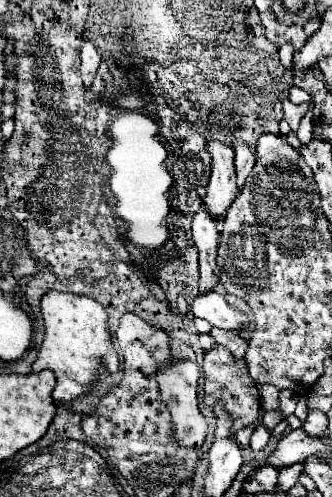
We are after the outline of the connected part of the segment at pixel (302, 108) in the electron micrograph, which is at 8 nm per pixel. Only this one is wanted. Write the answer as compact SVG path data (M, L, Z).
M285 98L283 102L283 112L285 112L285 120L289 122L289 126L291 126L291 130L293 132L297 132L297 128L299 128L299 122L301 122L301 118L305 116L305 112L307 112L307 104L293 104L289 98Z

